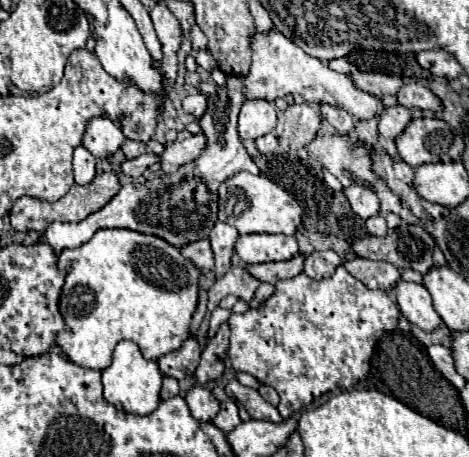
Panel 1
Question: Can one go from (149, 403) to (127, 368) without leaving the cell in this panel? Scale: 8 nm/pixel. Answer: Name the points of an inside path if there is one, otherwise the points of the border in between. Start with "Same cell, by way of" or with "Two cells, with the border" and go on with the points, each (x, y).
Same cell, by way of (129, 393)

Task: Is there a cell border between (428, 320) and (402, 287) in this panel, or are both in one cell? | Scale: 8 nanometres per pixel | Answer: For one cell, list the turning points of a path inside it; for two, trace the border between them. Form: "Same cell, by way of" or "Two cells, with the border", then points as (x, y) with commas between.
Same cell, by way of (415, 299)

